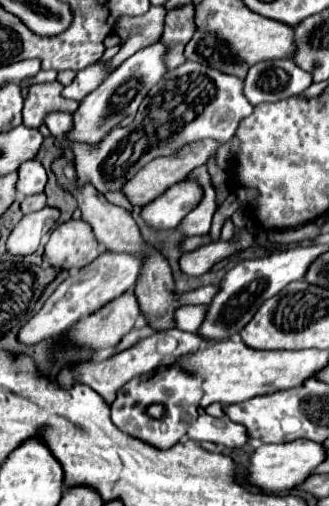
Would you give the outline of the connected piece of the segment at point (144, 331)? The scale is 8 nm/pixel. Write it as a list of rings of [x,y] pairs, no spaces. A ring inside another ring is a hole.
[[[140,315],[137,319],[136,325],[127,335],[125,335],[125,337],[123,337],[120,343],[115,347],[112,355],[115,355],[126,350],[127,348],[135,345],[141,339],[151,336],[152,333],[157,333],[157,331],[148,326],[144,322],[143,316]]]

